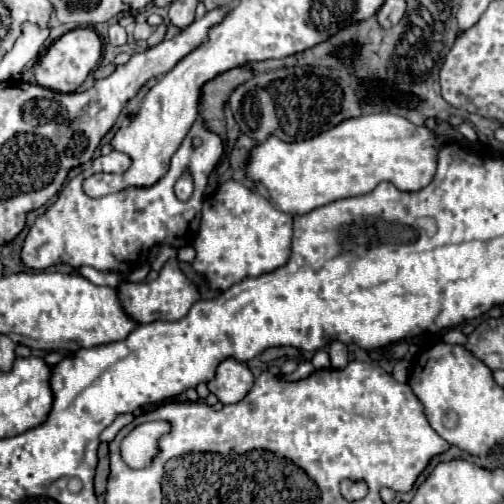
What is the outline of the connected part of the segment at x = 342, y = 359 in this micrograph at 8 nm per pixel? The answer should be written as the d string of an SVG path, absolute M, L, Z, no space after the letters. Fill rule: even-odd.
M331 342L329 358L331 358L333 368L341 370L343 366L347 366L347 346L343 342Z

